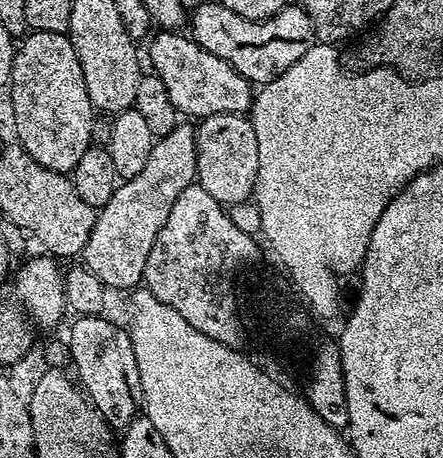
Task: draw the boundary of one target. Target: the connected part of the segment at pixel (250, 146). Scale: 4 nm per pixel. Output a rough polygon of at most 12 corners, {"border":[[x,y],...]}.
{"border":[[246,114],[197,123],[197,185],[234,208],[254,193],[258,145]]}

